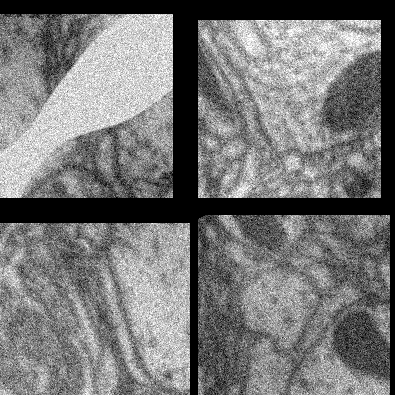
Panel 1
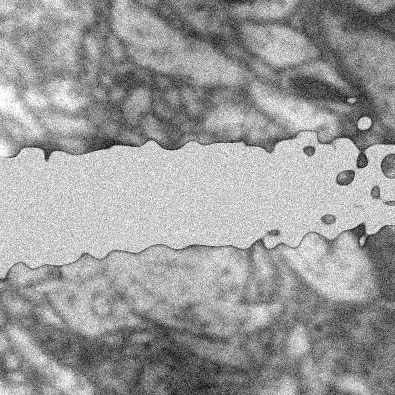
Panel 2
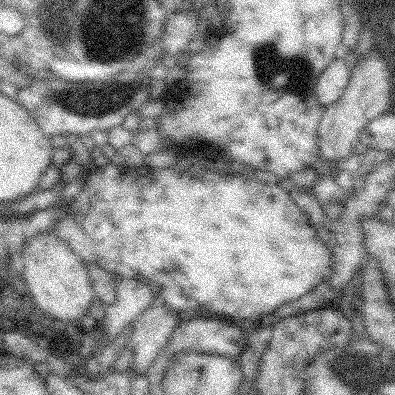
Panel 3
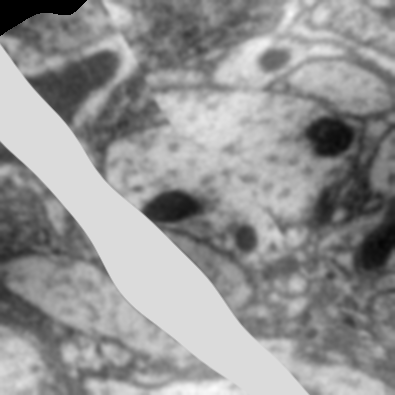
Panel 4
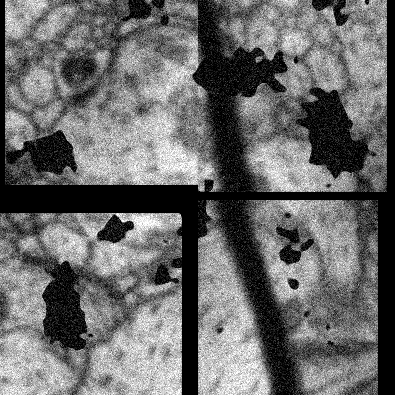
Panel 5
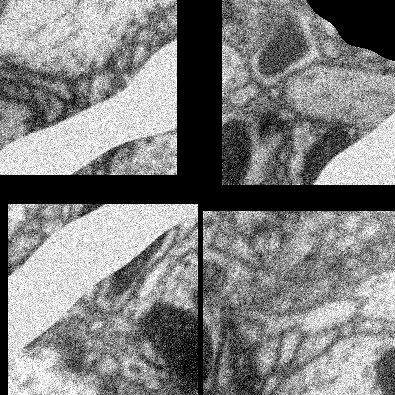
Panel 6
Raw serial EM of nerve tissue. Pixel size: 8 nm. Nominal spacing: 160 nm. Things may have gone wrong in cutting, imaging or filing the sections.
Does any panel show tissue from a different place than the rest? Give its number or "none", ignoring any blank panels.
5

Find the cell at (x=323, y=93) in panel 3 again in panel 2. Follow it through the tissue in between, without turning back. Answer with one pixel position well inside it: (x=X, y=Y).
(x=280, y=46)

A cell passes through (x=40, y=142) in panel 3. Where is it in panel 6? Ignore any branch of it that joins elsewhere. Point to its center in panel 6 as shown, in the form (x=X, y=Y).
(x=328, y=93)

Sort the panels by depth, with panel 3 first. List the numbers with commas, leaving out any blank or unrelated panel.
3, 6, 1, 2, 4

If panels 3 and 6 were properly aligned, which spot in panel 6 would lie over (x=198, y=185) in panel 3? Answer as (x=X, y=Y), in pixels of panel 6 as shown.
(x=119, y=26)

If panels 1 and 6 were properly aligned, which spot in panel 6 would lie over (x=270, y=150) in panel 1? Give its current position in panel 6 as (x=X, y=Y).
(x=133, y=294)

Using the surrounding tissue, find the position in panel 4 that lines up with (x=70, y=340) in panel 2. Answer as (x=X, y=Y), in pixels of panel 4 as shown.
(x=245, y=34)

